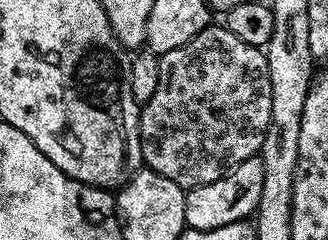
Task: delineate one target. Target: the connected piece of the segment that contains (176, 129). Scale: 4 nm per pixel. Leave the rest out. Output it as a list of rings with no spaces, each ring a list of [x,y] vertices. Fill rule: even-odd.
[[[213,23],[199,31],[191,43],[160,54],[159,87],[141,105],[141,159],[163,179],[171,179],[171,183],[188,191],[211,183],[239,163],[258,156],[270,119],[271,79],[264,52]]]

